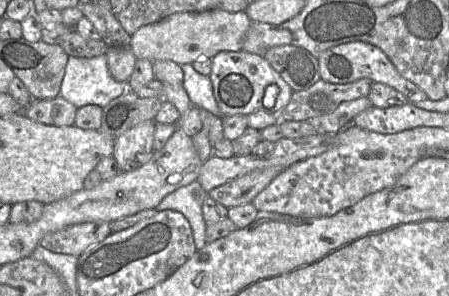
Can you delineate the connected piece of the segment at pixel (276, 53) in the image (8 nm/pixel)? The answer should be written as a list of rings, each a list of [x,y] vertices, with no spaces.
[[[275,46],[270,48],[263,57],[293,91],[308,89],[321,79],[317,58],[302,47]]]

